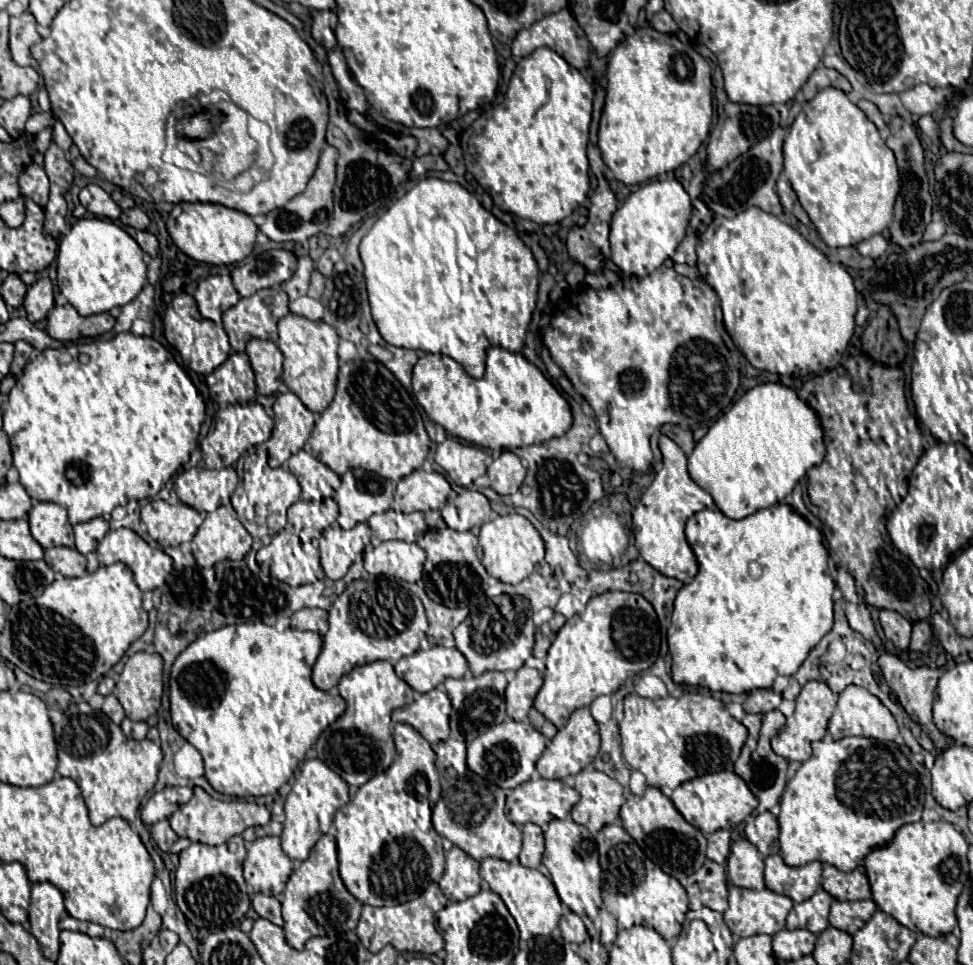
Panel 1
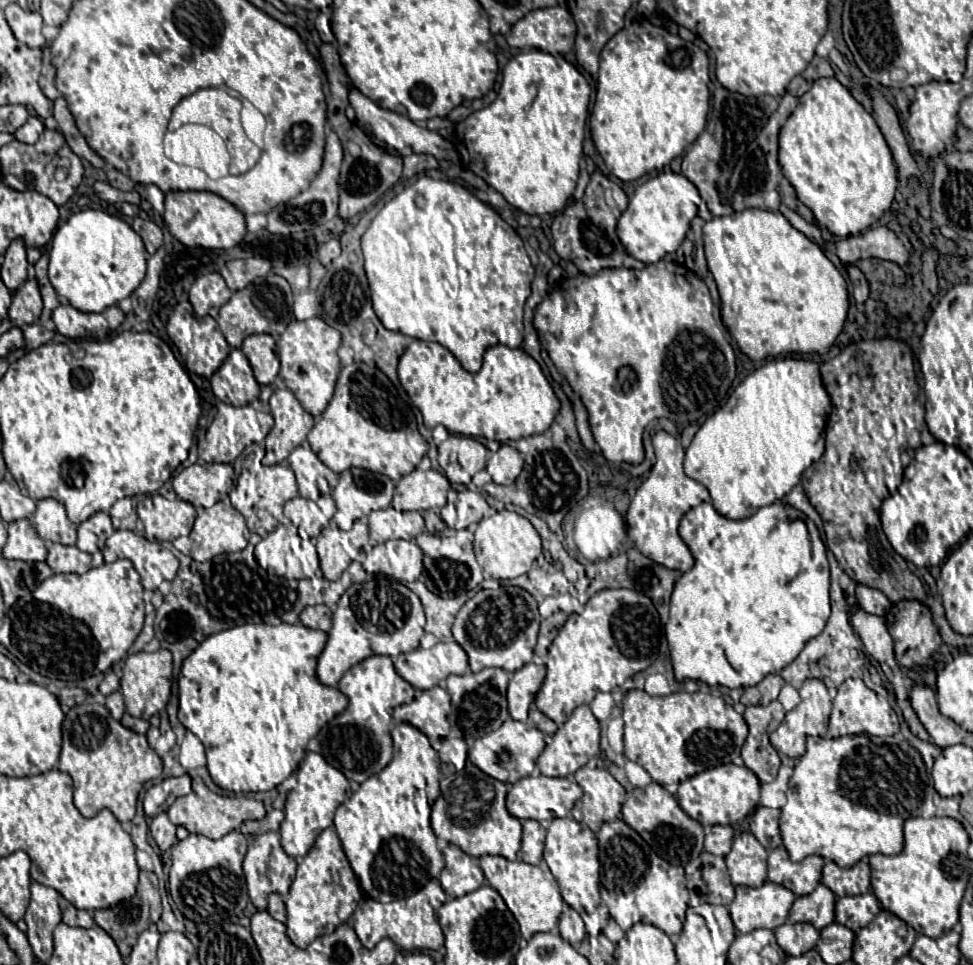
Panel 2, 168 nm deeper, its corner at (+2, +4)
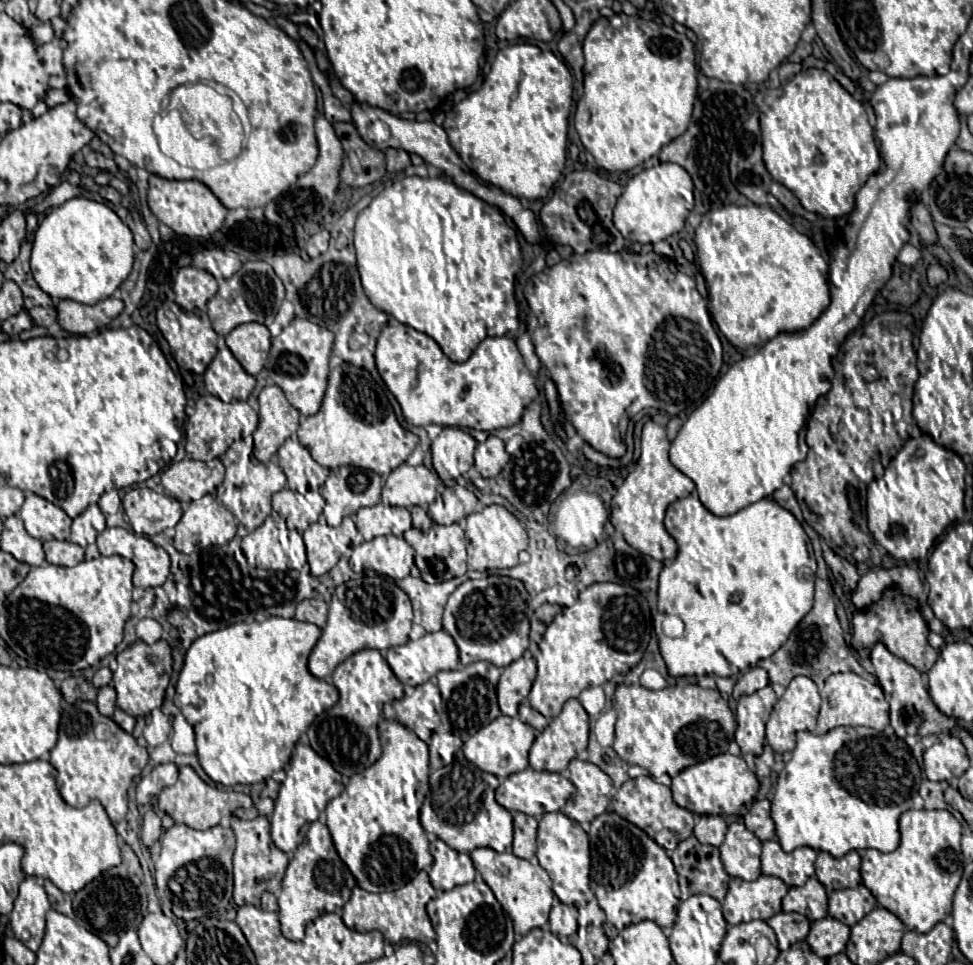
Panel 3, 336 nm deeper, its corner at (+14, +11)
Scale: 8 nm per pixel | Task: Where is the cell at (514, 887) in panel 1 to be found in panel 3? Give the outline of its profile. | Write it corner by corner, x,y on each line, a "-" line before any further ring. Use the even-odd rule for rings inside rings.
476,848
474,852
470,852
470,858
474,862
474,868
482,874
484,882
492,888
496,900
502,904
502,908
512,918
516,934
524,936
532,928
546,926
548,912
550,912
550,906
554,900
554,892
552,892
550,876
539,863
522,860
508,852
498,854
492,848

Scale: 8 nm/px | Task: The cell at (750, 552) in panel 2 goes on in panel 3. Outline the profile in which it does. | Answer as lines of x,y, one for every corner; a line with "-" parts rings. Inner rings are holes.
690,494
668,506
664,524
678,542
678,556
659,575
658,616
654,617
653,625
668,674
714,674
724,678
742,674
748,666
754,668
760,660
770,658
814,604
816,560
808,551
809,538
796,516
772,498
762,498
732,516
714,516
702,506
698,494
-
666,617
681,619
686,630
667,636
662,627

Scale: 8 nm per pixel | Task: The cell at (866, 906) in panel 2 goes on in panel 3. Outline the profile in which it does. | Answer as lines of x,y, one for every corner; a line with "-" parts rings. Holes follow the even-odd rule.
858,884
856,888
848,890
834,890
828,898
828,914
846,926
854,926
874,906
876,898
864,884

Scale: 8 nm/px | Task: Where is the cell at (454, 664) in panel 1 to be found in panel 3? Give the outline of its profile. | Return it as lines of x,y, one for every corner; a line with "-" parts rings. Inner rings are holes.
444,630
426,634
426,636
422,636
420,640
414,640
414,642
410,640
406,644
402,644
402,646
390,648
388,654
386,654
386,662
390,664
390,668
396,674
396,678
402,684
408,684
408,686
424,684
436,672
440,672
440,670
456,670
458,664
460,664
460,660
458,660
458,648
456,648
452,636
448,632
444,632

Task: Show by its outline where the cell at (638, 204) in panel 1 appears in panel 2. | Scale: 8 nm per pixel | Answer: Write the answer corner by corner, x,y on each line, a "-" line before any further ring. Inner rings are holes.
662,173
648,179
636,189
618,223
618,235
626,251
644,263
656,263
666,253
674,253
688,233
690,221
698,213
696,202
701,201
694,183
690,183
682,173

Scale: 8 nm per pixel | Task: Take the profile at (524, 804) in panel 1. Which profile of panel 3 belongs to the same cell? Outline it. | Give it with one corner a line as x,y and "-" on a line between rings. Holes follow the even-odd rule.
526,768
522,772
516,772
516,774
510,774
506,778
498,778
498,780
500,783
498,790
496,790
498,804
510,812
516,810
516,812
524,812
528,816
534,816
536,820
540,820
542,814
546,814
546,812
562,810
566,800
574,792
574,784
568,778
564,778
562,774
536,772
532,768

